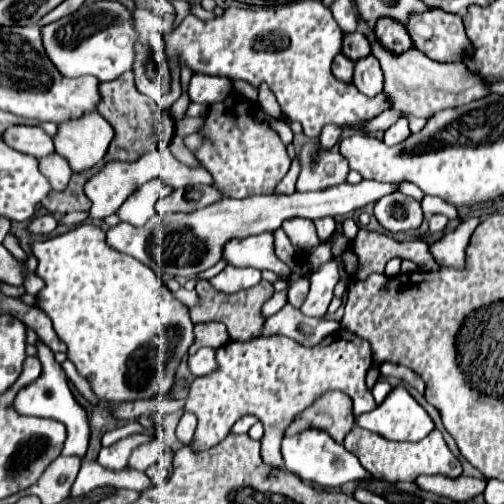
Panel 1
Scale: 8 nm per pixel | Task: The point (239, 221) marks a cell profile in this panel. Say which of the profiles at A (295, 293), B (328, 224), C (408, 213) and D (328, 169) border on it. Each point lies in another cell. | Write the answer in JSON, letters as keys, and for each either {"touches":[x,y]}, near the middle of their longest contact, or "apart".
{"A":"apart","B":{"touches":[324,217]},"C":{"touches":[385,195]},"D":{"touches":[320,190]}}

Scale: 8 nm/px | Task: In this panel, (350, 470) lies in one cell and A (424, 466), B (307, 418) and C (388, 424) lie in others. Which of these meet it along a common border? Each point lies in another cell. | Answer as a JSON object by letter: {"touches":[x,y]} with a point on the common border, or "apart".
{"A":{"touches":[357,459]},"B":{"touches":[318,430]},"C":"apart"}

